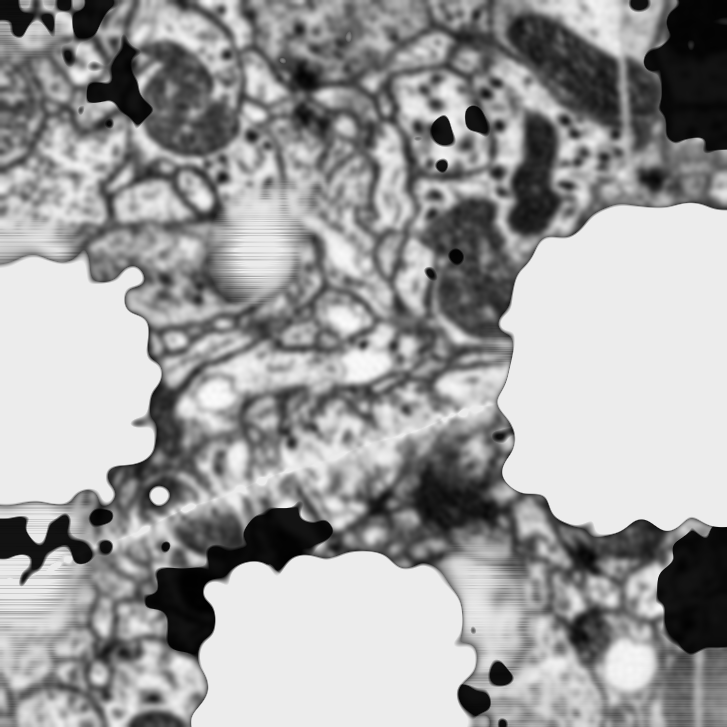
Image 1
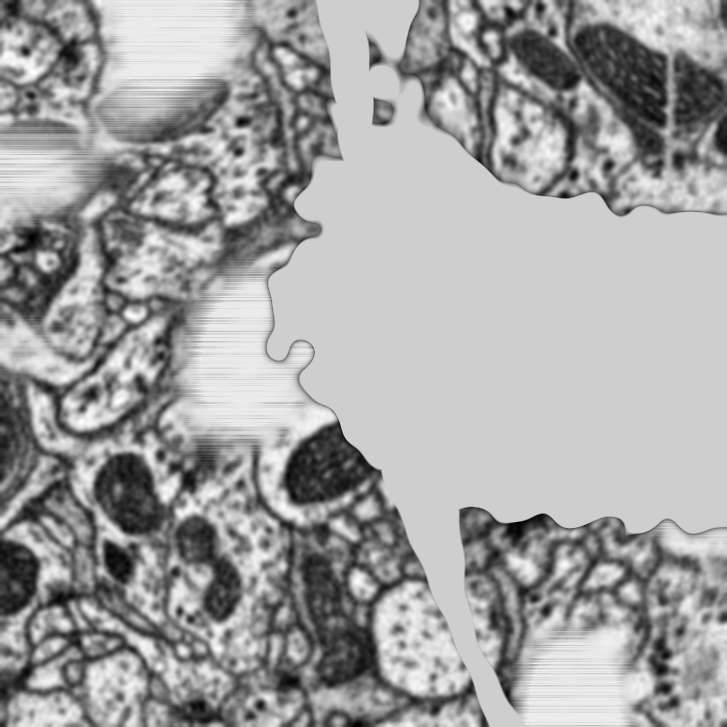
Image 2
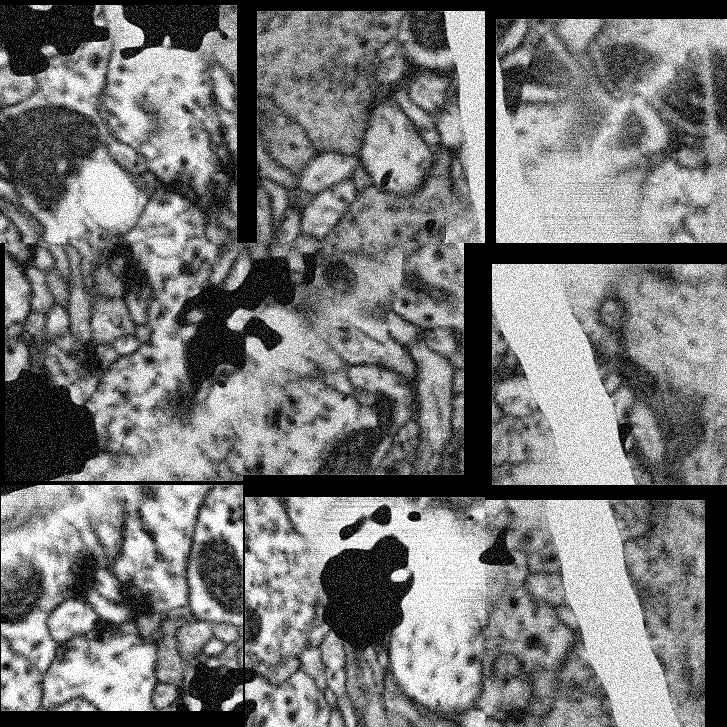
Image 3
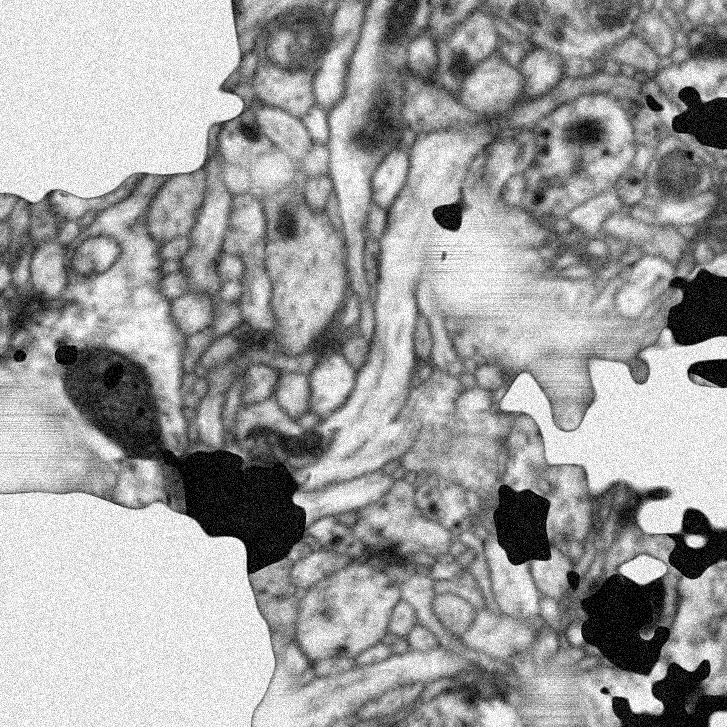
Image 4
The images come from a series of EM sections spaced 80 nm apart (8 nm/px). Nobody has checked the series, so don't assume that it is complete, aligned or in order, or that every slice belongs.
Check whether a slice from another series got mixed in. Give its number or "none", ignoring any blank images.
4

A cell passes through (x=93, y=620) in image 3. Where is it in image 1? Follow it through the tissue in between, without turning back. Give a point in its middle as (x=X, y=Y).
(x=76, y=642)

